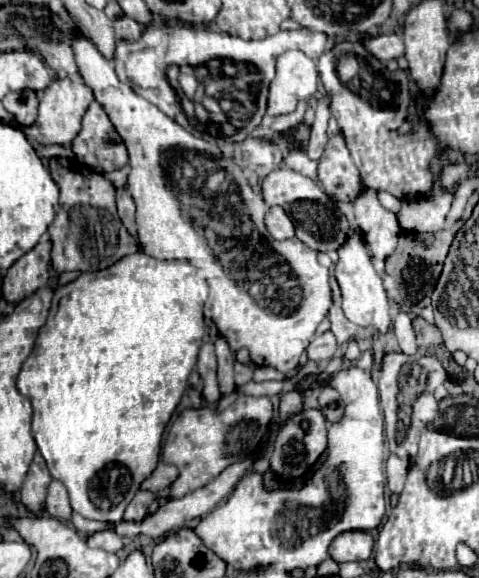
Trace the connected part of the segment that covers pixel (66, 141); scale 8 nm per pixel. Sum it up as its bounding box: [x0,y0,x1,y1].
[36,80,94,148]

